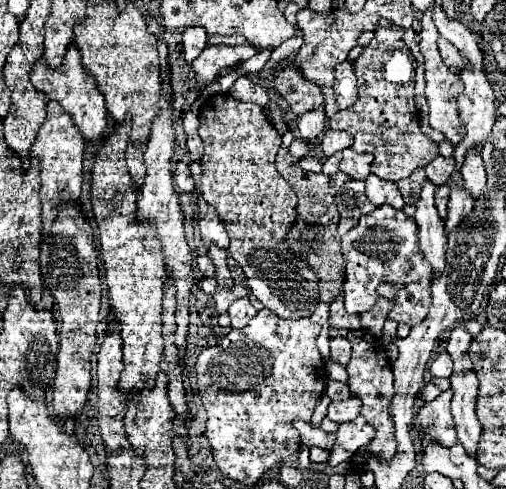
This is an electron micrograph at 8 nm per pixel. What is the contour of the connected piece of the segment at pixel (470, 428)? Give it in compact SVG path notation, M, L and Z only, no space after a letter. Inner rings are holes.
M474 371L470 375L450 377L454 399L452 399L452 415L456 421L458 441L464 445L470 457L476 457L478 439L482 435L482 427L476 417L476 395L478 395L478 379Z

